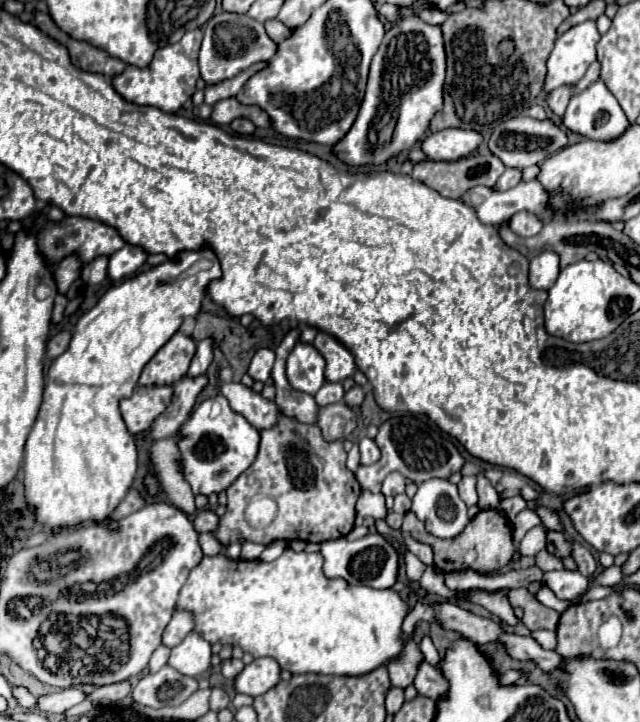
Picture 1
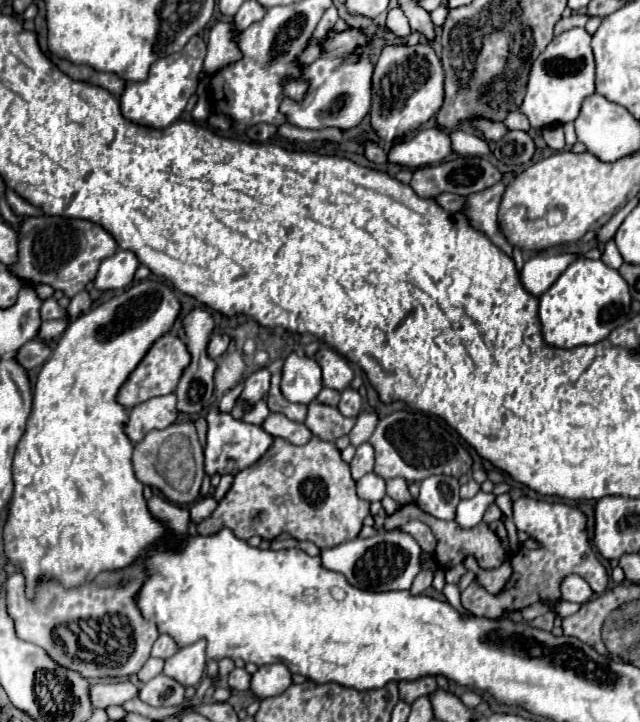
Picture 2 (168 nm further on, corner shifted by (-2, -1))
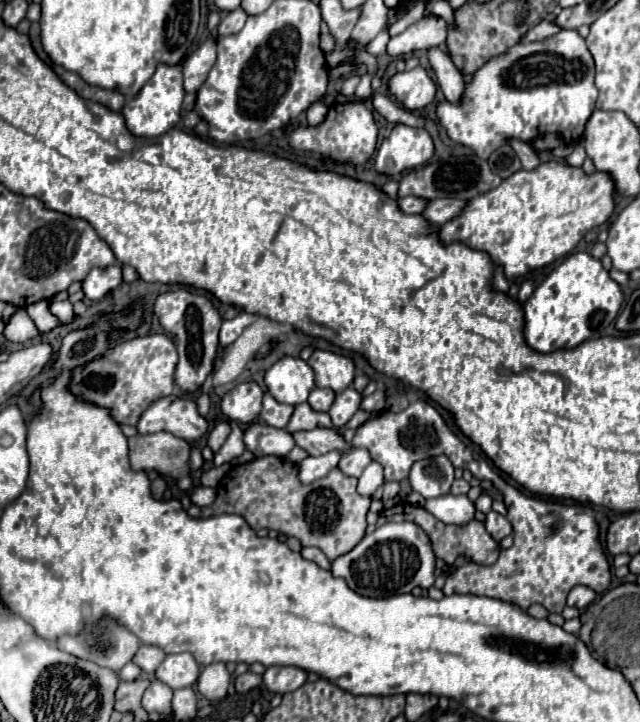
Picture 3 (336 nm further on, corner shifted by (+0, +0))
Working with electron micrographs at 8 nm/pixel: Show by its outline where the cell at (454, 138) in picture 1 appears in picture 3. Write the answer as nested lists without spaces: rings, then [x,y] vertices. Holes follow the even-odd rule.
[[[398,123],[382,141],[376,153],[376,171],[382,175],[400,175],[406,169],[420,167],[434,155],[434,143],[426,129]]]

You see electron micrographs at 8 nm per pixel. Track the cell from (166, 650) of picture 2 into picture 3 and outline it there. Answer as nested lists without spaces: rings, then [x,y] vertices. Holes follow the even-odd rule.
[[[140,645],[138,647],[138,653],[134,655],[134,663],[146,673],[146,675],[152,675],[158,665],[164,661],[166,653],[160,649],[160,647],[154,647],[154,645]]]

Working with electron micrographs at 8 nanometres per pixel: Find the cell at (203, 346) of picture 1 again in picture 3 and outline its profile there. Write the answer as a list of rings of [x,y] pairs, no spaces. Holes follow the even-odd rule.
[[[240,311],[232,321],[224,321],[224,323],[222,323],[222,329],[220,329],[220,345],[228,347],[230,343],[234,343],[234,341],[242,335],[242,331],[244,331],[248,325],[252,325],[256,319],[258,319],[258,315]]]

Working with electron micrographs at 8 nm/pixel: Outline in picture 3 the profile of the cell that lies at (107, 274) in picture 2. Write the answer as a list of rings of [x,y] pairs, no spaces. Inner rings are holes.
[[[112,265],[106,269],[92,269],[82,281],[82,291],[86,299],[100,301],[106,293],[116,289],[120,283],[122,283],[122,273],[118,265]]]

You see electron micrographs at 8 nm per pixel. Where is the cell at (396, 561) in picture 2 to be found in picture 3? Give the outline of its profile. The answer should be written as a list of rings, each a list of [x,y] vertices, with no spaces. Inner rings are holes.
[[[410,521],[386,523],[374,533],[366,533],[364,539],[346,555],[332,561],[332,575],[342,577],[352,591],[362,597],[390,597],[410,593],[414,587],[428,589],[434,583],[436,555],[430,539],[420,525]],[[386,567],[386,571],[384,571]]]

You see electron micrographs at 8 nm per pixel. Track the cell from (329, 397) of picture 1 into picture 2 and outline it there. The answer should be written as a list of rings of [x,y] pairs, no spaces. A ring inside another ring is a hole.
[[[322,388],[316,400],[318,400],[318,402],[322,402],[322,404],[336,406],[336,404],[340,402],[340,392],[338,392],[338,390],[332,390],[332,388]]]

